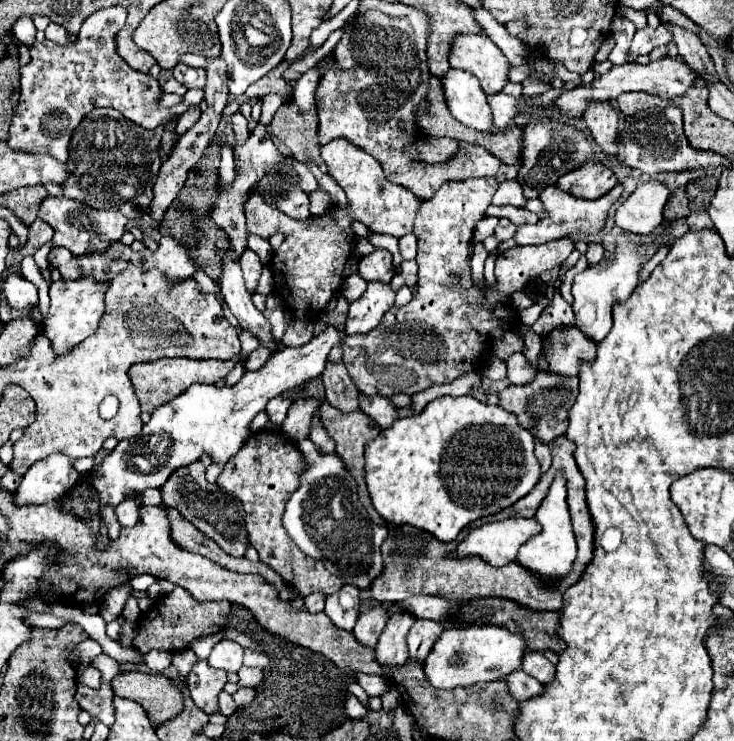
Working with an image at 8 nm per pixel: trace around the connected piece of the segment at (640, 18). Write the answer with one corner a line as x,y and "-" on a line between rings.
621,7
623,11
623,17
633,21
637,29
643,29
647,25
647,13
645,11
635,11
635,9
629,9
629,7

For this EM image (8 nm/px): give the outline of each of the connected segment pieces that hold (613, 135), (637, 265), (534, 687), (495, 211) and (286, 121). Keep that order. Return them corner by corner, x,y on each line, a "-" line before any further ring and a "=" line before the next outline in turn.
593,103
593,107
589,107
589,111
585,113
585,121
587,121
591,137
599,145
599,149
609,157
617,155
619,121
617,121
617,111
613,111
611,103
=
623,233
623,235
617,237
617,249
611,257
601,261
601,265
587,267
579,275
575,275
573,291
571,291
573,293
573,313
575,313
577,329
587,339
591,339
593,343
601,343
607,337
607,333
611,331
611,323
613,323
611,307
615,303
623,303
623,301
629,299
629,295
637,287
637,277
639,277
639,271
641,271
643,263
649,261
661,245
667,245
667,243
663,241
663,237
657,237
655,243
637,247
637,245
631,243
631,235
=
521,669
519,671
513,671
511,675
507,675
503,679
509,687
509,693
513,695
513,699
517,701
525,701
525,699
531,699
533,695
541,695
543,691
543,685
533,679
531,675
525,675
=
491,205
486,210
488,217
507,217
509,221
513,221
513,225
521,225
521,223
537,223
539,217
535,213
529,213
525,209
519,207
511,207
511,205
503,205
503,207
495,207
=
291,99
277,109
275,117
269,123
269,129
299,163
313,161
323,173
327,173
327,165
321,159
317,145
317,123
317,111
311,109
307,113
301,113

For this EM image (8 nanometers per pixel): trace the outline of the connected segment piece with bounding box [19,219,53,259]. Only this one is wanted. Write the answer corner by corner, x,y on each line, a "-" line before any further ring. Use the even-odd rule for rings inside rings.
37,219
31,227
29,227
29,235
27,235
27,243
21,247
19,257
27,257
33,255
39,247
43,247
45,243
49,243
53,239
53,229
47,223
41,223
41,219

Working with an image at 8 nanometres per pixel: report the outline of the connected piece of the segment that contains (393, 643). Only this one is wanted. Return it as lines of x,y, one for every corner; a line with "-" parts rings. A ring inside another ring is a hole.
393,615
393,619
387,621
385,631
379,637
379,643
375,647
375,659
385,669
395,669
407,663
407,647
405,647
405,635
415,619
409,619
409,615

